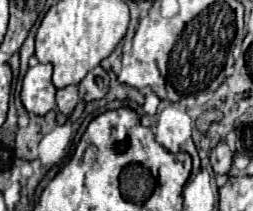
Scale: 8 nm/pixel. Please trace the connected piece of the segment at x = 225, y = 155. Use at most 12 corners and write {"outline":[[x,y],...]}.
{"outline":[[226,138],[212,148],[214,174],[228,174],[234,152]]}

